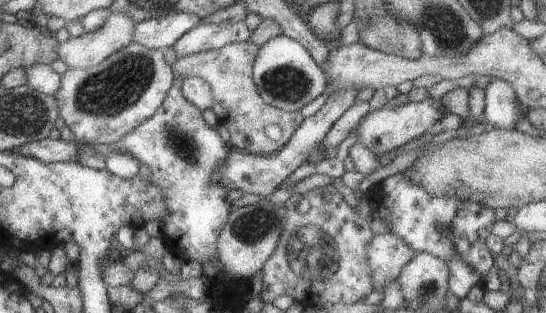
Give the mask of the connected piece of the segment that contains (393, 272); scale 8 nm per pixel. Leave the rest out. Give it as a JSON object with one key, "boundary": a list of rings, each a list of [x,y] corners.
{"boundary":[[[390,232],[373,235],[366,243],[366,259],[370,265],[373,291],[384,291],[387,283],[395,281],[402,267],[414,257],[415,251]]]}

